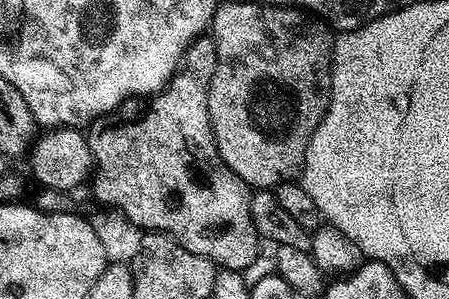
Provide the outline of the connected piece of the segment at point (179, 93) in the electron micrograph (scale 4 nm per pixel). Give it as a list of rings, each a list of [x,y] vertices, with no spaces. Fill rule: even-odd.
[[[203,33],[191,41],[187,50],[183,52],[181,62],[173,77],[170,78],[170,82],[149,100],[150,108],[139,119],[130,119],[127,123],[95,121],[89,124],[86,144],[90,147],[90,158],[92,160],[92,184],[94,183],[94,195],[103,203],[101,205],[103,208],[113,209],[128,221],[134,223],[135,226],[141,228],[143,232],[161,231],[163,235],[170,235],[177,243],[184,245],[184,249],[188,249],[200,257],[208,257],[219,269],[226,268],[244,272],[248,265],[252,264],[252,261],[255,261],[260,254],[260,248],[258,248],[260,236],[256,225],[252,221],[252,205],[250,204],[252,189],[243,179],[236,177],[236,173],[232,173],[232,169],[228,169],[228,165],[220,157],[218,146],[214,140],[210,114],[208,113],[208,88],[210,88],[210,82],[212,81],[212,73],[216,73],[216,45],[209,34]]]

